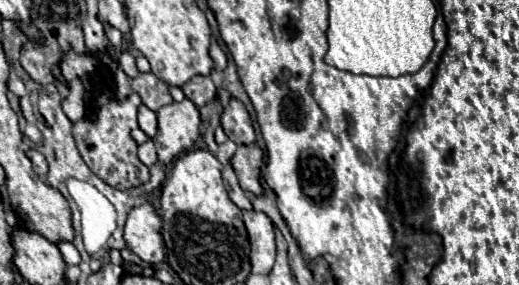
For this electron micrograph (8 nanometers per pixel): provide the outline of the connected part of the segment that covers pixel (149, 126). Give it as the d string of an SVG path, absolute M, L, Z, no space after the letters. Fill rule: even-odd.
M140 105L138 107L138 125L148 137L154 137L156 135L156 113L150 111L146 105Z

